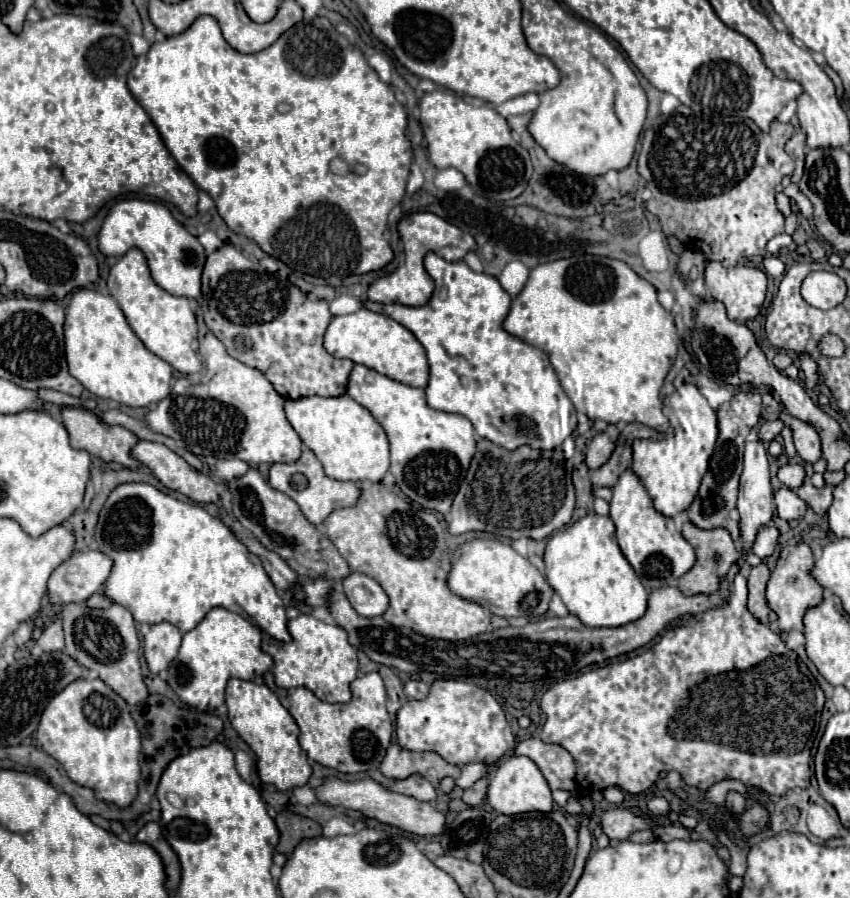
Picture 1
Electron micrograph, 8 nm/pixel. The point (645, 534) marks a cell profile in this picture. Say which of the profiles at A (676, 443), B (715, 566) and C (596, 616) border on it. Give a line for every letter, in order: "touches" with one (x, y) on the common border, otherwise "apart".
A: touches (648, 494)
B: touches (695, 557)
C: touches (625, 556)

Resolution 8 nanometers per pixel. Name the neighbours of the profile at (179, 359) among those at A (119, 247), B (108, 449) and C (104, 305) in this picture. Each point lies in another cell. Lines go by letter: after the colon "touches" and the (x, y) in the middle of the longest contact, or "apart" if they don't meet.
A: touches (151, 274)
B: apart
C: touches (135, 332)

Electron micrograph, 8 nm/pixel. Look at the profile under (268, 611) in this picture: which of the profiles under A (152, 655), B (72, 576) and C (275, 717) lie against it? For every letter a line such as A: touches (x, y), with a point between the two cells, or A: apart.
A: touches (169, 623)
B: touches (111, 566)
C: apart

